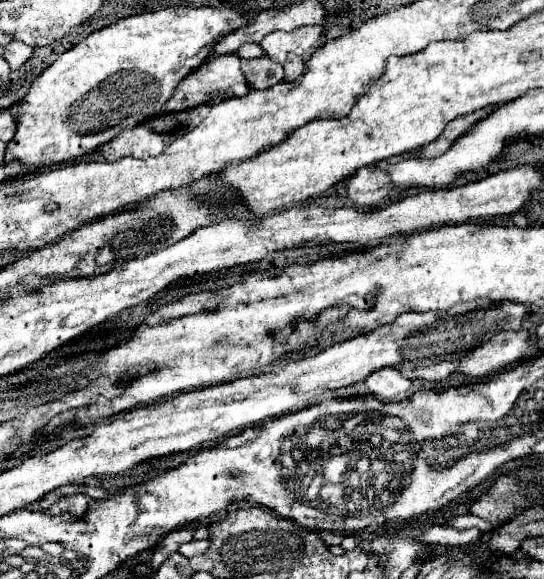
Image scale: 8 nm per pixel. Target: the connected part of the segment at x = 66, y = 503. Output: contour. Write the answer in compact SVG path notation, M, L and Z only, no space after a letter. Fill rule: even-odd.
M83 493L69 495L69 497L63 497L61 501L57 501L55 505L51 505L47 513L49 513L49 515L57 515L57 513L61 513L61 511L71 511L71 513L75 513L75 515L79 517L79 515L85 515L87 503L89 503L89 497L83 495Z

